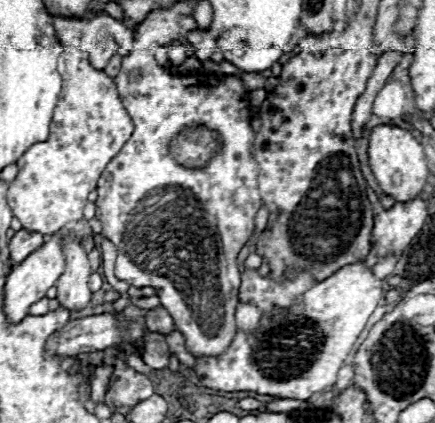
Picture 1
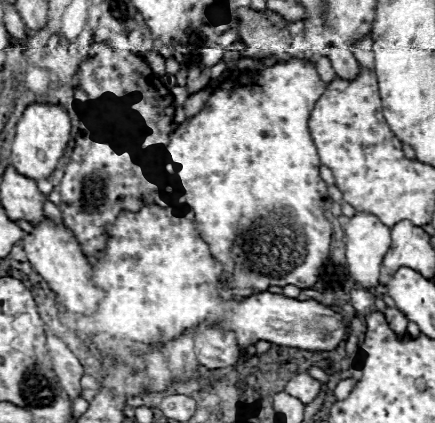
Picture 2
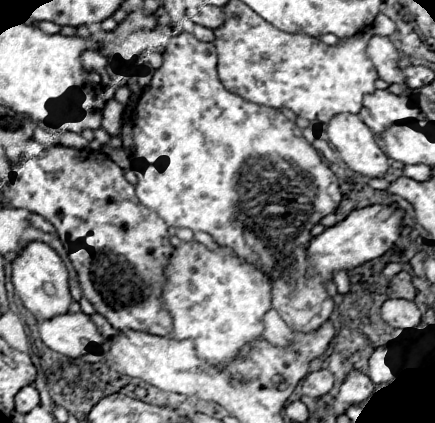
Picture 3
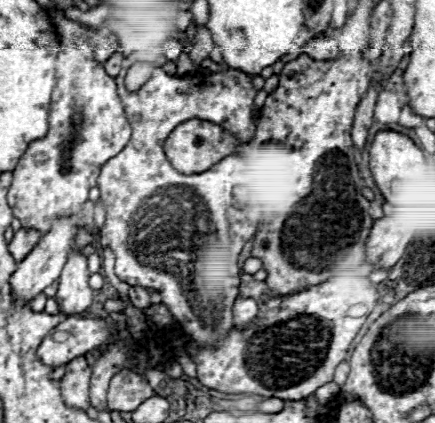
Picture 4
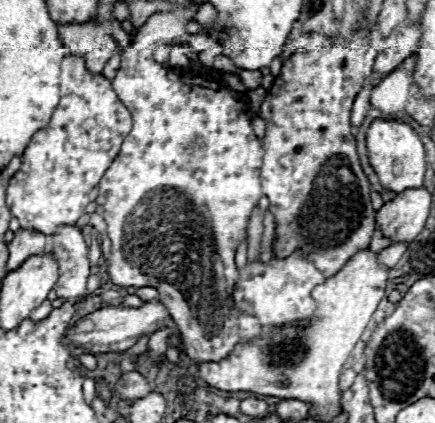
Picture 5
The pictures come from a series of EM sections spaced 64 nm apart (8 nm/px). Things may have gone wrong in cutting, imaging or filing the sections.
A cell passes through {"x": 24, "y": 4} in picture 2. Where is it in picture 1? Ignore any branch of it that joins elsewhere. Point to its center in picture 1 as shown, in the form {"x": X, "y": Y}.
{"x": 387, "y": 15}

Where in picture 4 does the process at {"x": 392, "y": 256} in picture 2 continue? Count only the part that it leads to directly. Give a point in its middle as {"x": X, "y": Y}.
{"x": 24, "y": 242}

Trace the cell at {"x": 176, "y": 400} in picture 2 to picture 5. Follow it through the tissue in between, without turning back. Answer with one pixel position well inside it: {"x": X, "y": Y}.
{"x": 255, "y": 408}

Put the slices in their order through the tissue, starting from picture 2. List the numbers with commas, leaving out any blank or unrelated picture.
2, 3, 5, 1, 4

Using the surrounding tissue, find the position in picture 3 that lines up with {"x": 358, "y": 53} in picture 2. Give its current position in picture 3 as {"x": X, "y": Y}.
{"x": 218, "y": 0}

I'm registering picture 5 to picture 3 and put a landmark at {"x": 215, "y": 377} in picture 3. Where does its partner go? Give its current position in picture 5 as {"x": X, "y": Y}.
{"x": 328, "y": 335}

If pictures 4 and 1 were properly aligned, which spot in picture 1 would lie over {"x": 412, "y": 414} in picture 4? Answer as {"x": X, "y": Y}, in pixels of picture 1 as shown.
{"x": 412, "y": 414}

